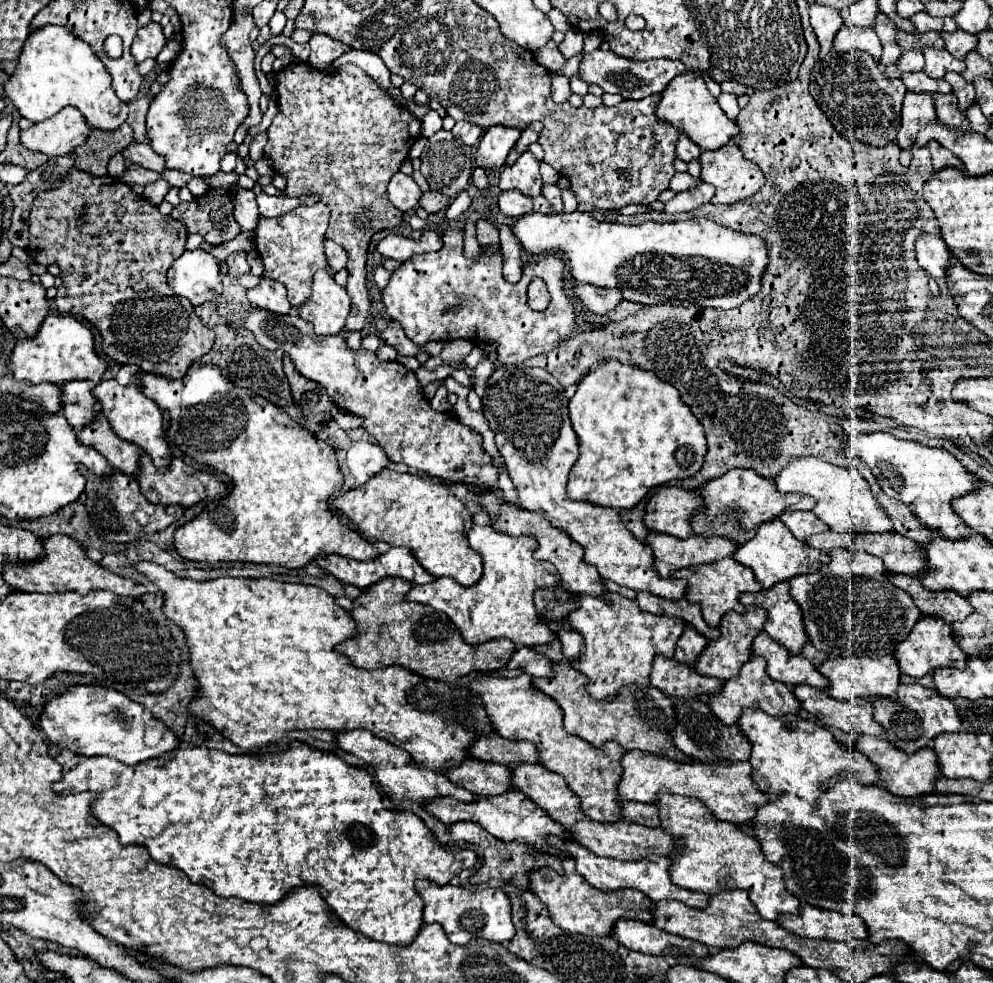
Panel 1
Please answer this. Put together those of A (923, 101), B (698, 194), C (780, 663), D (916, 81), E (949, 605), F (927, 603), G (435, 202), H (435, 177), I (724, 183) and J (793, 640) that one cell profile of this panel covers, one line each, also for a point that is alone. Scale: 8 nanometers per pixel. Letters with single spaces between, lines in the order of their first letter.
A
B
C
D
E F
G
H
I
J

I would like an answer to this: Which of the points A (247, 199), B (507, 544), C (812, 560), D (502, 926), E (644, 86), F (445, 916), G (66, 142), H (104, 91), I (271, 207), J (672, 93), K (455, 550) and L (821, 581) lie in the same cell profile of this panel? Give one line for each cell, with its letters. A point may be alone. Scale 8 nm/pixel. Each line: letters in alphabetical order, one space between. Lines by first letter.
A
B
C
D F
E
G
H
I
J
K
L

